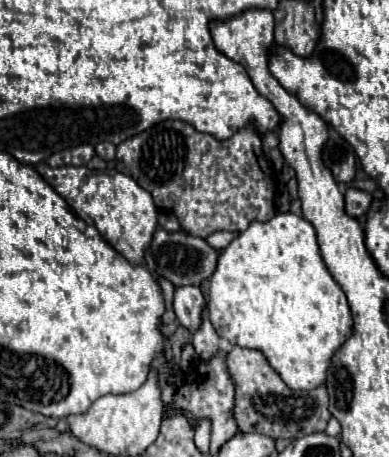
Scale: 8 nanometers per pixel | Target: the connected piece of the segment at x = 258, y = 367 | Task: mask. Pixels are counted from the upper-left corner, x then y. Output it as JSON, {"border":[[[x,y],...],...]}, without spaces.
{"border":[[[232,345],[226,351],[226,367],[234,379],[234,419],[242,433],[262,433],[272,439],[298,439],[302,435],[324,431],[330,421],[328,393],[320,385],[312,391],[292,391],[284,385],[280,375],[268,365],[266,357],[256,349],[242,349]]]}

